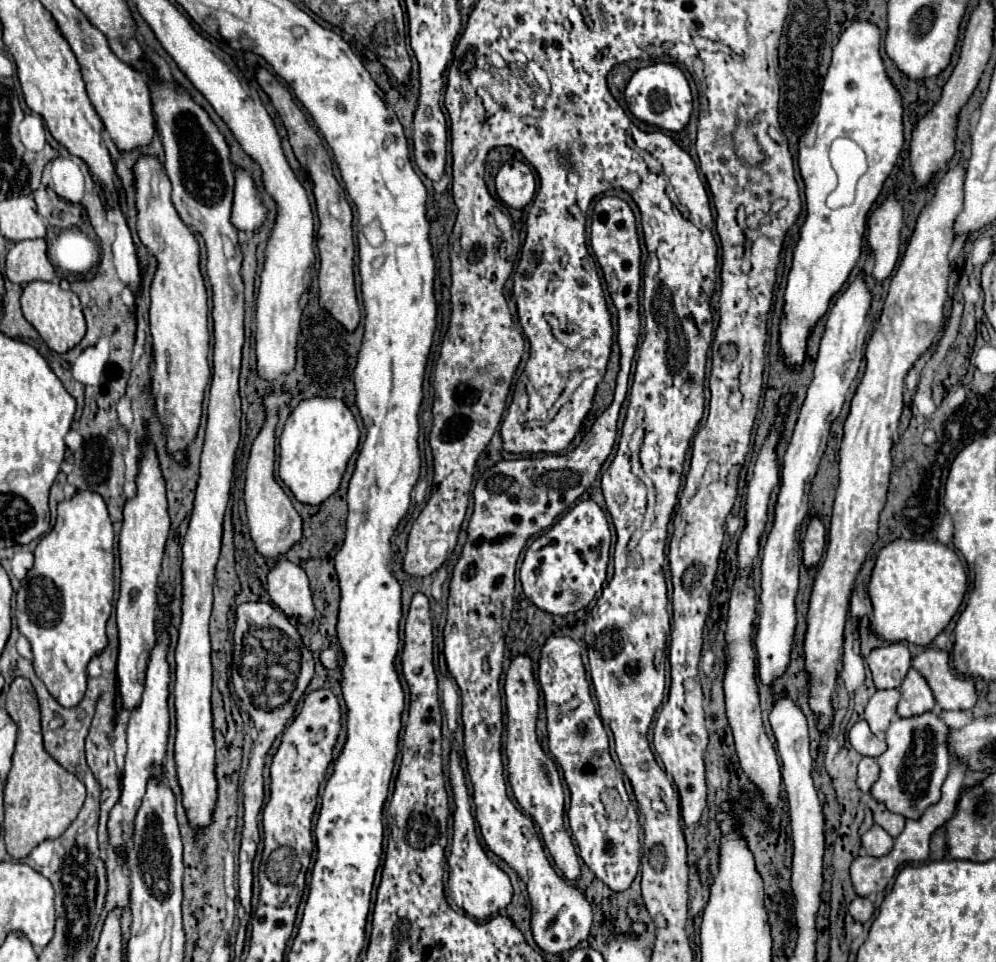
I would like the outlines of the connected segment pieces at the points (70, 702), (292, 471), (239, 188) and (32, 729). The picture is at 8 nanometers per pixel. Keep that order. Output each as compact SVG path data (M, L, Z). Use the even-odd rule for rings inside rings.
M77 492L57 506L57 522L35 548L35 564L21 580L17 592L17 626L31 642L35 674L43 680L49 694L65 708L77 706L85 696L89 660L107 646L105 624L113 610L114 596L113 526L105 500L97 492Z
M319 398L301 400L289 414L279 438L279 476L303 504L321 504L341 482L347 460L359 446L357 422L343 400Z
M235 168L235 198L231 210L231 224L243 232L257 232L267 220L267 206L257 196L257 186L251 174Z
M15 678L7 692L7 712L17 724L17 744L13 766L5 782L5 822L3 836L13 860L23 860L43 840L57 838L77 818L85 802L83 782L59 766L43 748L39 702L27 678Z

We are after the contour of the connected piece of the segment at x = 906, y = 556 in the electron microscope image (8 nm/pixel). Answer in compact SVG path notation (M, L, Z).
M893 540L883 546L877 554L871 582L869 582L869 598L873 604L873 632L887 642L911 642L919 646L929 646L933 638L945 630L951 618L957 614L963 594L967 590L967 574L959 556L941 542L927 540Z

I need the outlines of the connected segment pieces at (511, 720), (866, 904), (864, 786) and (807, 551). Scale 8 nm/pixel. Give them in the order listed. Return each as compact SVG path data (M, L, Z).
M517 656L507 674L505 674L505 704L507 704L507 770L509 770L509 784L513 788L515 800L523 808L525 814L529 814L541 828L541 836L545 840L545 846L549 848L549 854L553 856L557 868L565 874L567 880L577 880L579 870L579 858L573 846L573 840L563 828L563 788L559 780L559 772L555 762L543 752L537 734L535 734L535 722L537 722L537 700L539 692L535 686L533 670L531 670L531 658L529 656Z
M855 898L849 906L849 914L861 924L865 924L873 916L873 912L875 912L875 908L867 898Z
M863 758L859 762L859 776L857 776L857 784L863 792L869 792L871 786L877 782L879 778L879 764L875 758Z
M813 518L809 528L807 528L805 540L803 540L803 564L805 564L805 568L815 568L823 556L823 550L825 550L825 528L823 528L819 518Z

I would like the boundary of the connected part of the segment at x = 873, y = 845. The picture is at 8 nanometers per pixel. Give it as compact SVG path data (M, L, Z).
M871 826L863 836L861 836L863 848L869 856L885 856L893 848L893 838L881 828L881 826Z

